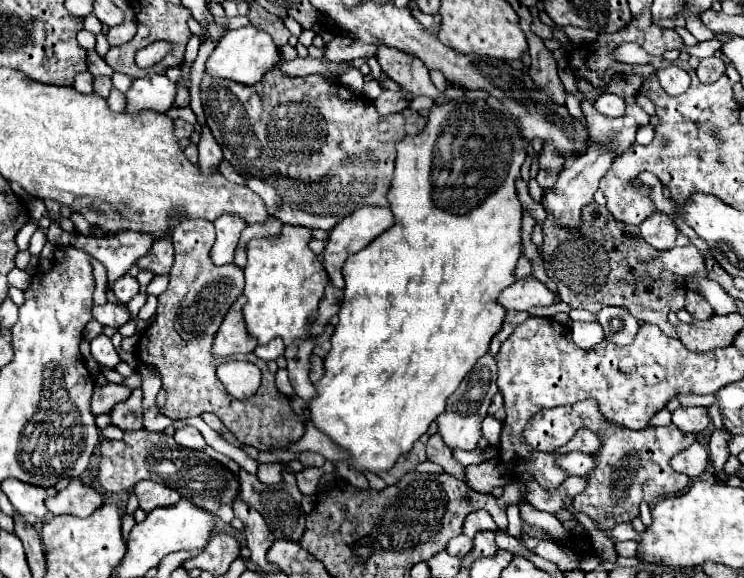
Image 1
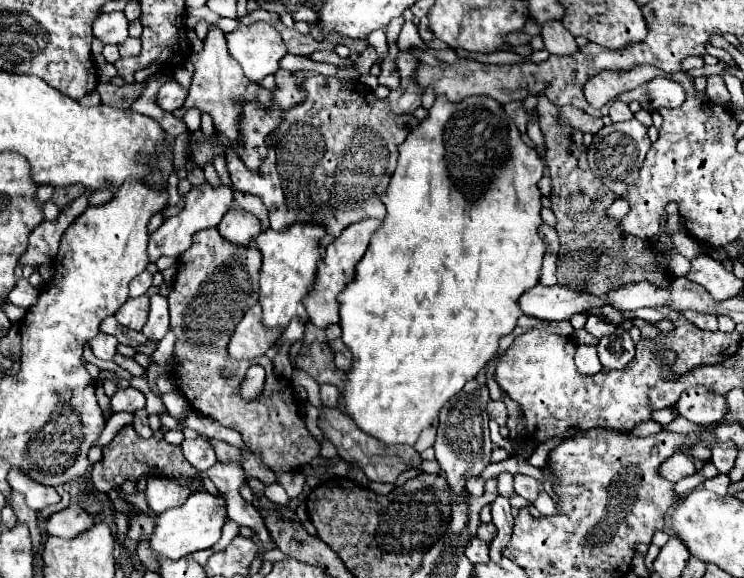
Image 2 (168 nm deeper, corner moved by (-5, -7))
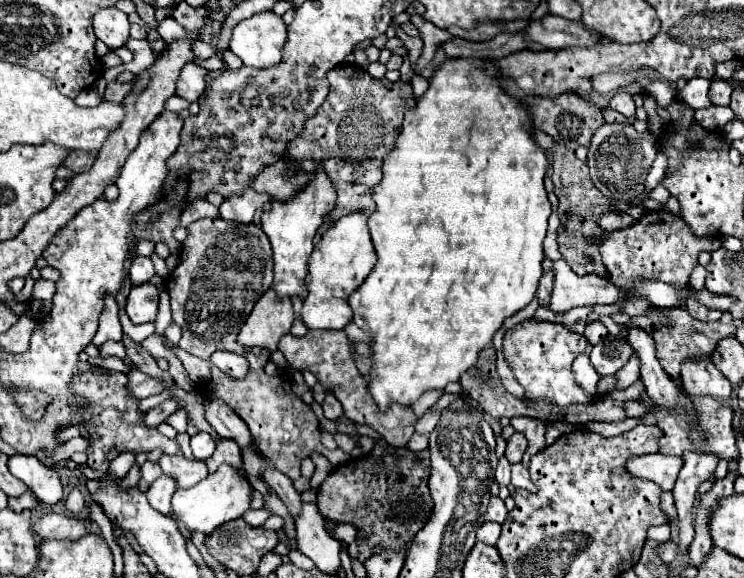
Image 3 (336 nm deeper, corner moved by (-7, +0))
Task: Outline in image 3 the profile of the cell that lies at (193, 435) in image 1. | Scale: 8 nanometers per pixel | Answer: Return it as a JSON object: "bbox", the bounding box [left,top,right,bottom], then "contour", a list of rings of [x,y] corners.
{"bbox":[191,432,215,460],"contour":[[[197,432],[191,436],[191,448],[197,460],[207,460],[215,452],[215,440],[207,432]]]}

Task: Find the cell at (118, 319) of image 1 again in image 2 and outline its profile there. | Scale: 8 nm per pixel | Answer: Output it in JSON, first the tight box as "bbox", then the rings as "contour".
{"bbox":[117,295,149,331],"contour":[[[149,295],[137,299],[127,299],[127,303],[117,311],[117,321],[133,331],[141,331],[149,317]]]}

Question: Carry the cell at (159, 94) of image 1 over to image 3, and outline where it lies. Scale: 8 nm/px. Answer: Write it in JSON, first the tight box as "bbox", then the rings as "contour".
{"bbox":[175,62,207,102],"contour":[[[193,62],[185,64],[179,78],[177,78],[175,94],[189,100],[189,102],[195,102],[205,90],[205,74],[207,74],[205,68],[199,68]]]}

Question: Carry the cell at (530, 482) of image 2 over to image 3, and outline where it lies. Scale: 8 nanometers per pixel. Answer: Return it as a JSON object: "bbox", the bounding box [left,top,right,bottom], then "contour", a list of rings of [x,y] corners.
{"bbox":[511,464,531,488],"contour":[[[515,464],[511,470],[511,484],[515,488],[531,488],[531,478],[529,478],[529,470],[523,468],[521,464]]]}

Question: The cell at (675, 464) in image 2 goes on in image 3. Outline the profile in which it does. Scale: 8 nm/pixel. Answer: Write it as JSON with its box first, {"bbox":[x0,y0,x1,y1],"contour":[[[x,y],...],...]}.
{"bbox":[627,452,683,490],"contour":[[[661,452],[657,454],[645,454],[627,460],[627,470],[639,478],[653,480],[663,490],[673,490],[675,478],[679,470],[683,468],[681,456],[665,456]]]}

